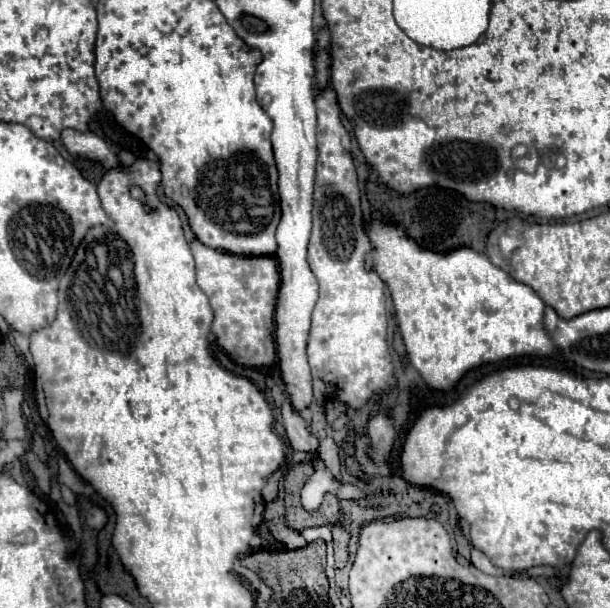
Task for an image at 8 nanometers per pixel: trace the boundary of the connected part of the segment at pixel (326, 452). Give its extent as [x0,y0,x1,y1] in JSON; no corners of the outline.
[319,437,341,473]

